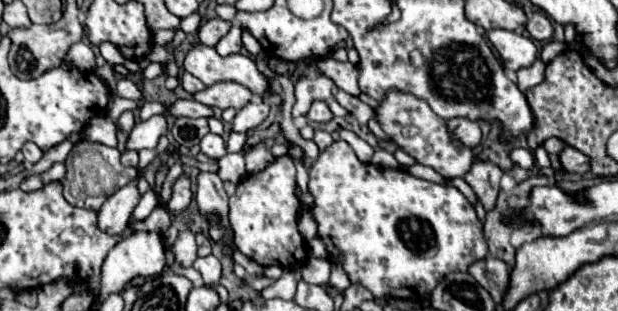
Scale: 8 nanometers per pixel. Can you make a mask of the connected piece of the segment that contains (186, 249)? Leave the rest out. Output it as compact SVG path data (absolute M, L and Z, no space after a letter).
M181 230L175 244L173 244L175 260L181 266L191 266L193 260L197 258L197 244L195 244L195 234L191 230Z

